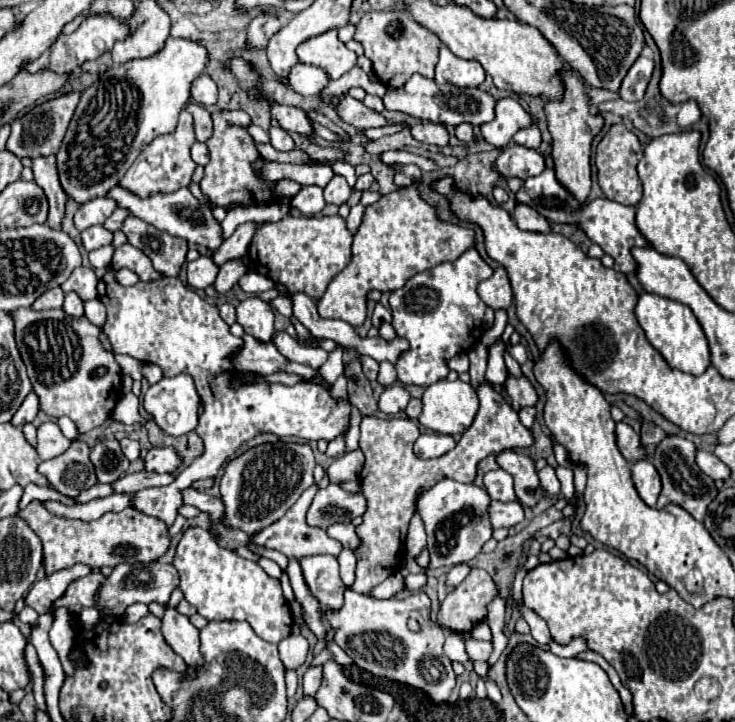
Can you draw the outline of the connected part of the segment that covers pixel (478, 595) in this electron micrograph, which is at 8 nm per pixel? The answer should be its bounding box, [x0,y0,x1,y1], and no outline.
[437,568,497,630]

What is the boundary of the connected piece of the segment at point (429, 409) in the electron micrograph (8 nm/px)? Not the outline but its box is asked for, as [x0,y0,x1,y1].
[419,380,479,434]

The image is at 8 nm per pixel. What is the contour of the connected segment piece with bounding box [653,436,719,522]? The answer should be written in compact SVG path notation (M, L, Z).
M667 436L657 446L657 450L653 454L653 464L655 464L657 472L661 474L661 482L663 482L663 492L657 500L657 508L663 508L667 504L679 504L695 520L703 522L703 518L707 514L707 506L715 500L715 494L719 490L717 490L715 482L707 474L703 474L699 470L699 466L695 464L695 444L681 436Z

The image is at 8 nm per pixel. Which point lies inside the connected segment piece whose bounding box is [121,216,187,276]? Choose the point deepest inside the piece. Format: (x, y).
(168, 253)

